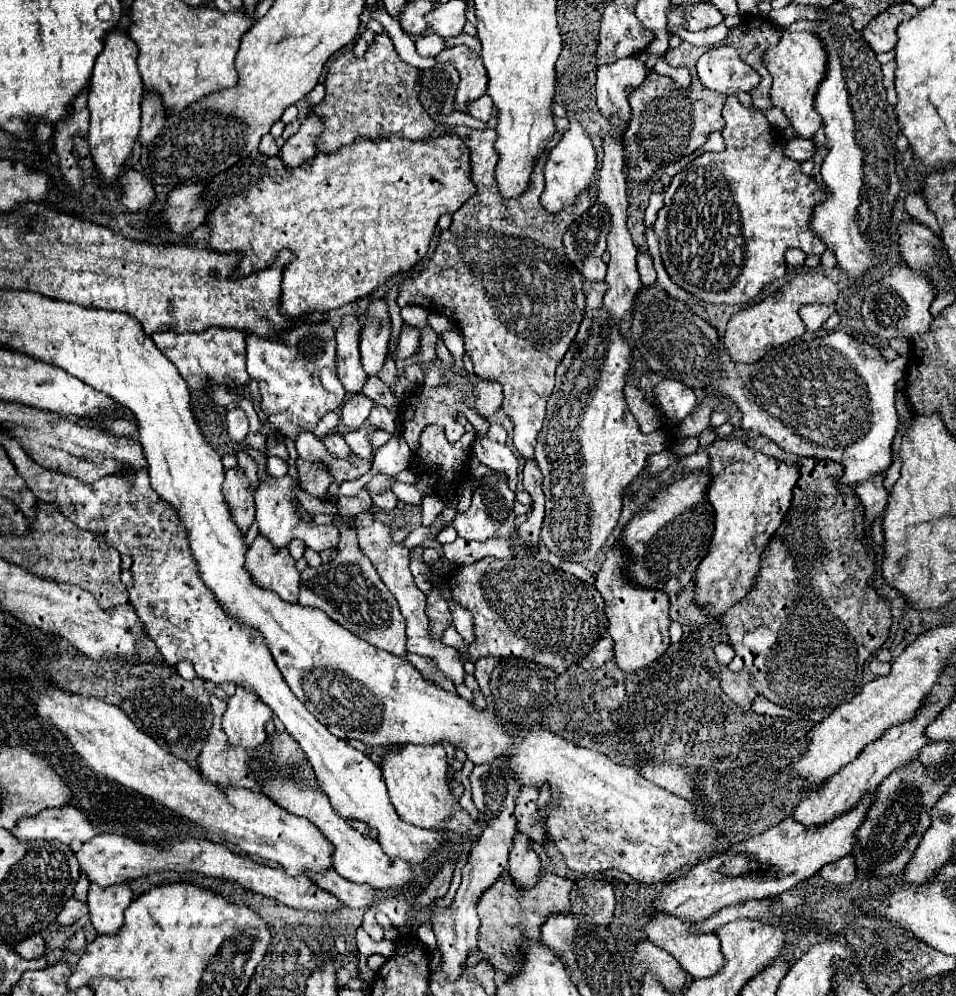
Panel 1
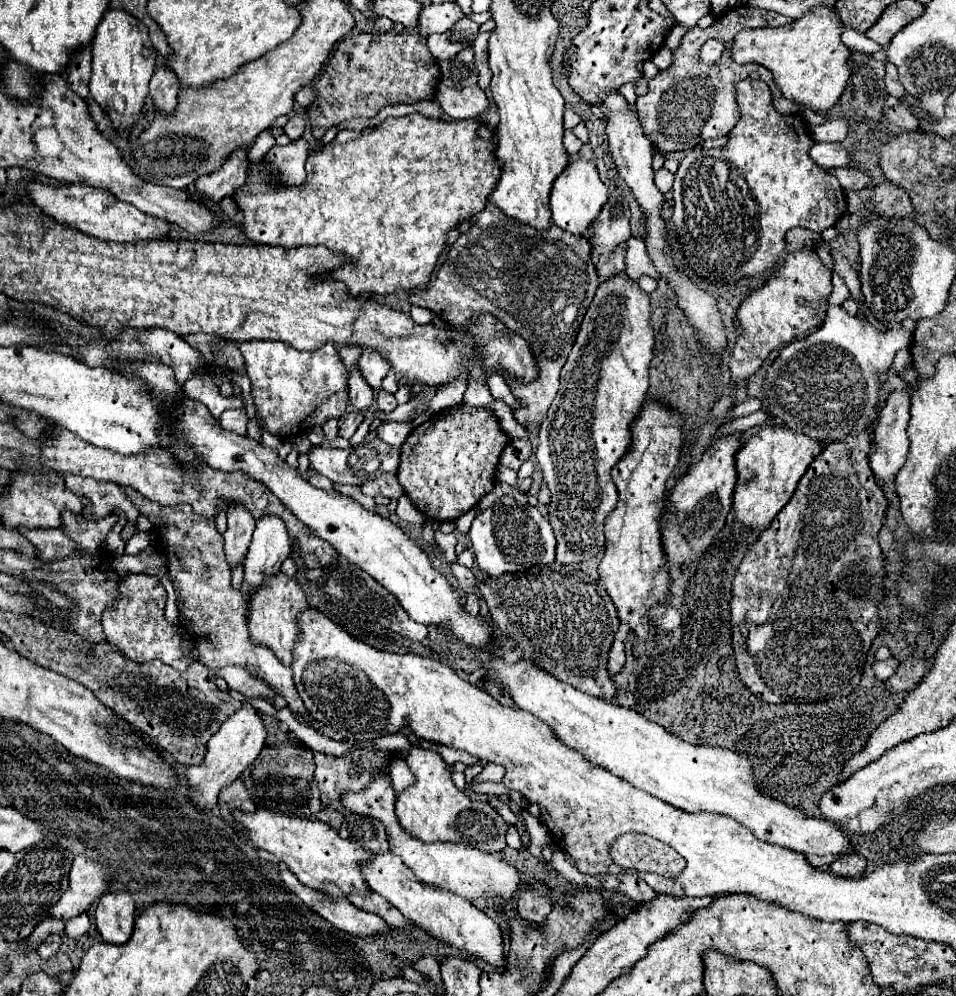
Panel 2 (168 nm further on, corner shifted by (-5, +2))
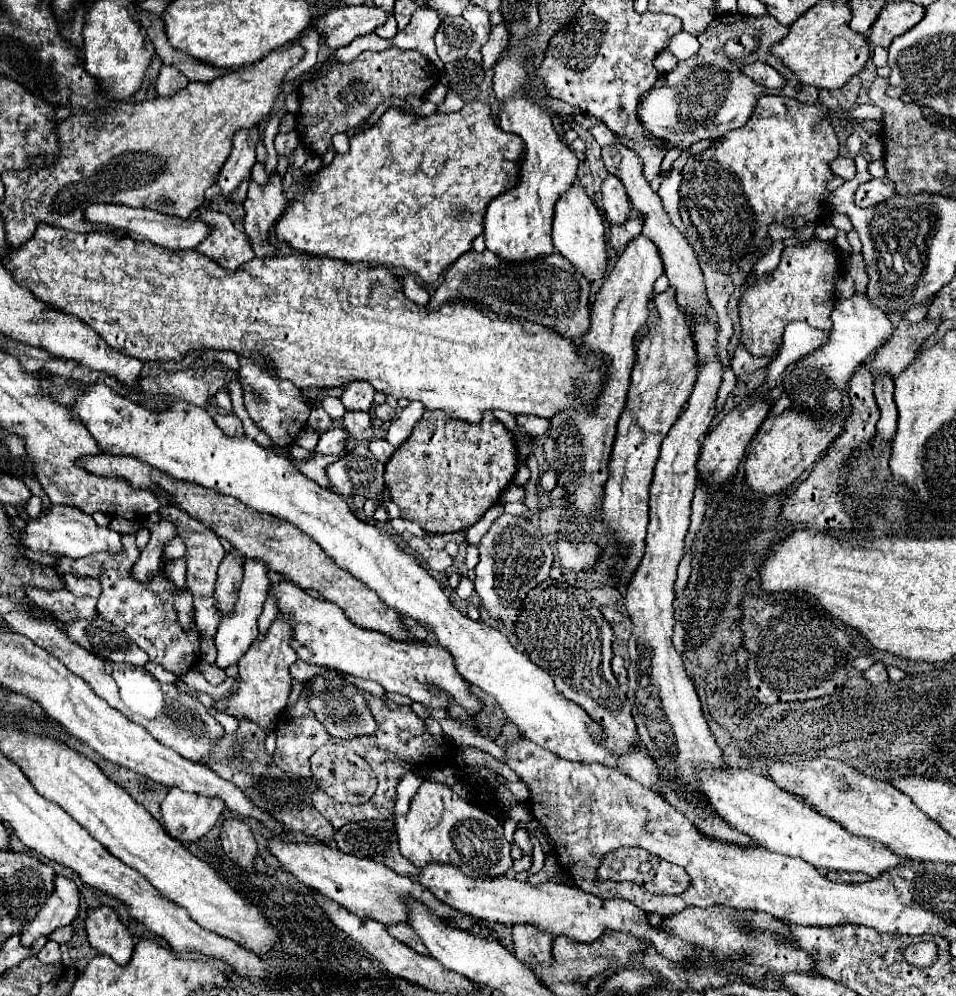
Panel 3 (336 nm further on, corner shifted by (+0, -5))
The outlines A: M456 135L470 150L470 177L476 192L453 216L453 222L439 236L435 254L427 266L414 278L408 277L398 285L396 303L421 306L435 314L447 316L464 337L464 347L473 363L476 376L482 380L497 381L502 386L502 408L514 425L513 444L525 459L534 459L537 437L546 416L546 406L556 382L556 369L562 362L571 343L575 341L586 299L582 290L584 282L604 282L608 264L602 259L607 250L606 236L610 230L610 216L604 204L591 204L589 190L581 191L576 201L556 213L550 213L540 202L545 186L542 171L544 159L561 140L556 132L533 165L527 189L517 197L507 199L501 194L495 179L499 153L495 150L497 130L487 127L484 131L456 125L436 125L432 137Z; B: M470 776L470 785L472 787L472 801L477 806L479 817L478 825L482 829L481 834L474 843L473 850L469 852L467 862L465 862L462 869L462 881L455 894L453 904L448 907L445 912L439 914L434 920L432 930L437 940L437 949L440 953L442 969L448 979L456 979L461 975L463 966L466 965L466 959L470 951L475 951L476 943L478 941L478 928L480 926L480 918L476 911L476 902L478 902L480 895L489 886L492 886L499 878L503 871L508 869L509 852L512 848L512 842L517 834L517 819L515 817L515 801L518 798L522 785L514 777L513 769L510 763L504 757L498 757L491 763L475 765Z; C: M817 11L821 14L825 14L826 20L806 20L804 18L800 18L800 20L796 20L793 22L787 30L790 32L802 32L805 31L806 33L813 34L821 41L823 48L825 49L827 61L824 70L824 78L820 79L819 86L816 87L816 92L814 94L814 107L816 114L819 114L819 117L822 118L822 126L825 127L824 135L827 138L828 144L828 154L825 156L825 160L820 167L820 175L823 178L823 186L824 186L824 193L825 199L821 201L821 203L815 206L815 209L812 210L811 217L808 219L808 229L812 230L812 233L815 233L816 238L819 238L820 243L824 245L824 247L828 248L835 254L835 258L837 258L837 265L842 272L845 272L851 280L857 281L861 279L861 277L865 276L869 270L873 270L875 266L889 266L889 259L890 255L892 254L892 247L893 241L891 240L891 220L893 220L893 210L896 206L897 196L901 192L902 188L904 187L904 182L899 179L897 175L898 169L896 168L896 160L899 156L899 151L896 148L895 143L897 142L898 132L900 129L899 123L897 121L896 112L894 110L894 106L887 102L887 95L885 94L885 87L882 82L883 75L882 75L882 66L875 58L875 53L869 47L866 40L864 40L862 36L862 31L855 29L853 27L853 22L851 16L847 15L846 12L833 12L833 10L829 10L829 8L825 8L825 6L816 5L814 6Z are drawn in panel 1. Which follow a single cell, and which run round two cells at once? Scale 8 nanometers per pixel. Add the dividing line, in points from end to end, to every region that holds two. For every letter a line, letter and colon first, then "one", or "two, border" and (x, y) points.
A: two, border (591, 204), (587, 211), (580, 214), (567, 227), (561, 239), (564, 255), (582, 281)
B: one
C: one

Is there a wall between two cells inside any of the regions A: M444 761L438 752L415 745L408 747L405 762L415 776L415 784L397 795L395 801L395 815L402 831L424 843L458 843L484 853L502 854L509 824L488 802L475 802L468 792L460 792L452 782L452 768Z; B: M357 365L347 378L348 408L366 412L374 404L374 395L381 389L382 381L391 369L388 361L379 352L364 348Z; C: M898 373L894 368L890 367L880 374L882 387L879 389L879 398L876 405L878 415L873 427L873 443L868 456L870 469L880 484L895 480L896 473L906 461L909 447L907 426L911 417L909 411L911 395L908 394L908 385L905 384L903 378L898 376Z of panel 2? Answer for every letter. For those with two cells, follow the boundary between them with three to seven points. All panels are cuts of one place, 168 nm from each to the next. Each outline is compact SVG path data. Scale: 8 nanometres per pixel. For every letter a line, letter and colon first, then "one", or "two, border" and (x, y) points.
A: one
B: two, border (356, 366), (361, 377), (375, 392)
C: two, border (906, 384), (894, 389), (885, 398), (884, 404), (878, 411)

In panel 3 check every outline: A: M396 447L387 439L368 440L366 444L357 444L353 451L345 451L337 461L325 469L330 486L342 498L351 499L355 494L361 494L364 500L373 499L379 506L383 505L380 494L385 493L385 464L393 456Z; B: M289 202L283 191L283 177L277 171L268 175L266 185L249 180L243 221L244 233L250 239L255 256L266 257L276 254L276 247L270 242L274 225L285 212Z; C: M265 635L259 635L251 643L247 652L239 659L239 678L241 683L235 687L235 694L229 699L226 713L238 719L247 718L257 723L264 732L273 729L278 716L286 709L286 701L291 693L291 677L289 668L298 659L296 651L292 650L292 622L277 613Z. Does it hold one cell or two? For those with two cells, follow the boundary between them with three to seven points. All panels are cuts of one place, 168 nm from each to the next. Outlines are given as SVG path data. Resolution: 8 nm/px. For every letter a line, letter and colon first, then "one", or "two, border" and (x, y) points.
A: two, border (366, 443), (368, 450), (384, 464)
B: one
C: one

